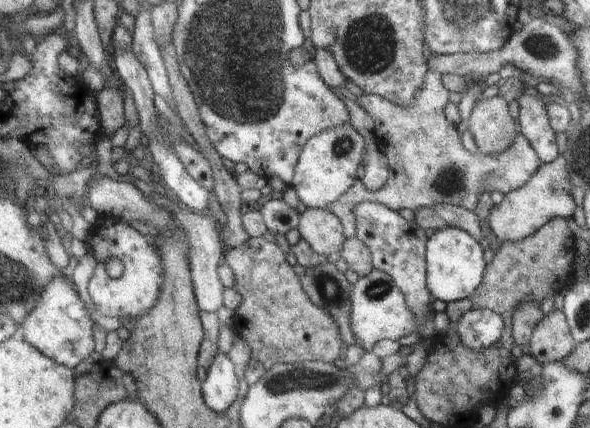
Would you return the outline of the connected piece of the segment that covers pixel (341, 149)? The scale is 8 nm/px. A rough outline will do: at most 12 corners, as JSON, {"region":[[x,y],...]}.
{"region":[[349,122],[303,145],[291,186],[325,209],[355,184],[363,139]]}

